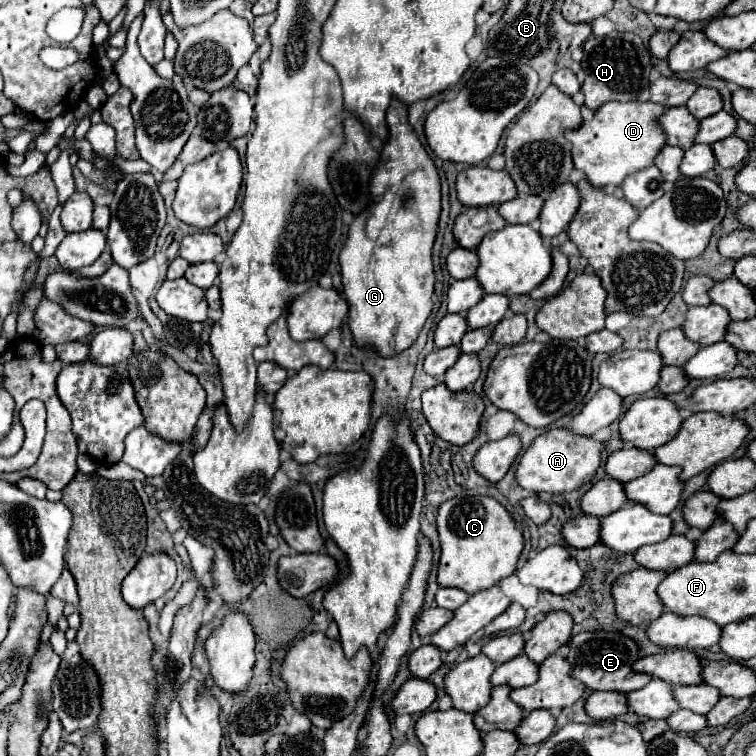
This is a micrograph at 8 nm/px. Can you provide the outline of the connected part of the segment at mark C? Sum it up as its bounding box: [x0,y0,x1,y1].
[438,495,524,595]

